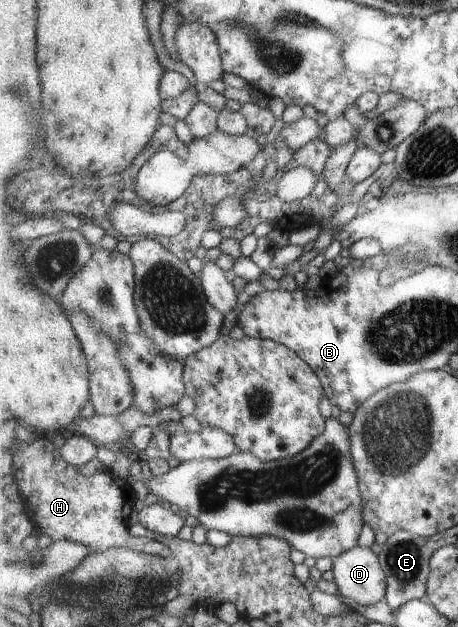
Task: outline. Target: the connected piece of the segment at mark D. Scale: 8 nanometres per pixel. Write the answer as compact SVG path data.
M370 547L353 548L332 561L341 596L363 606L386 600L387 576Z

